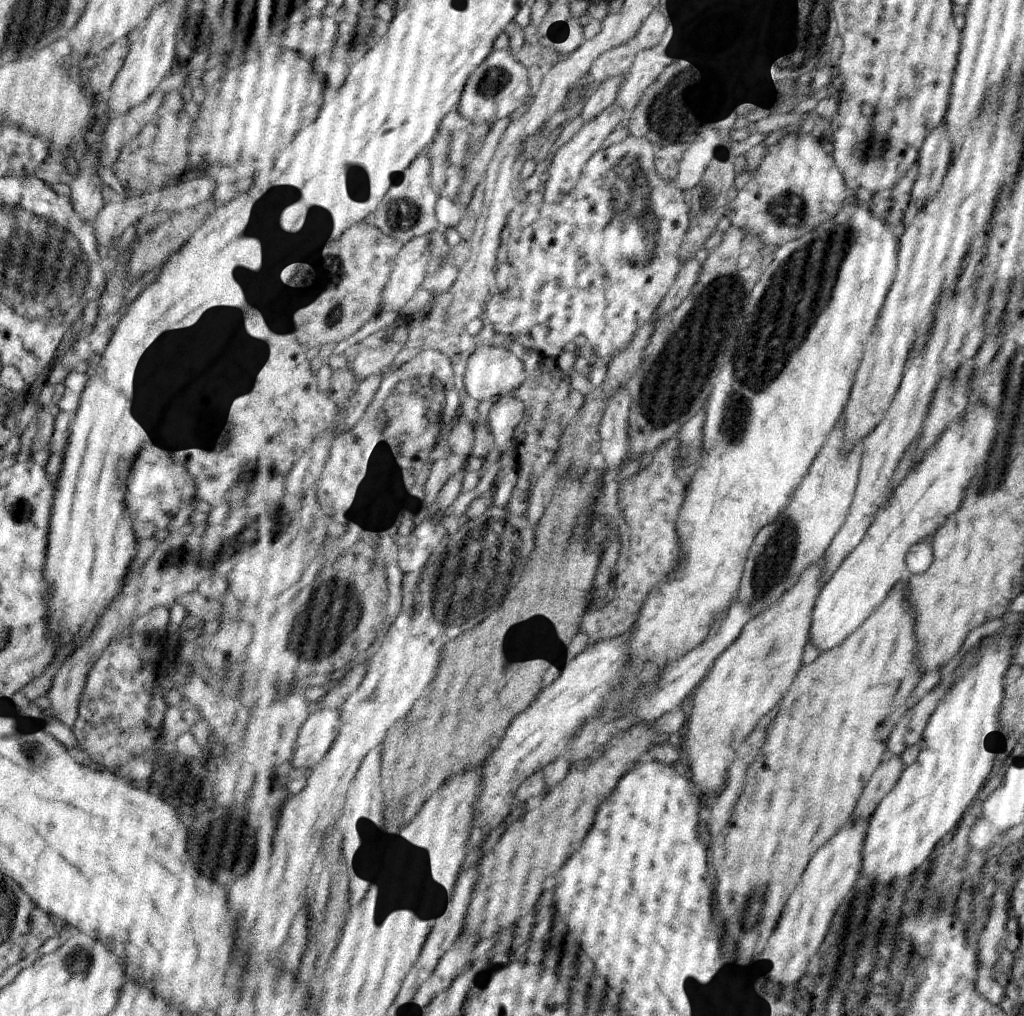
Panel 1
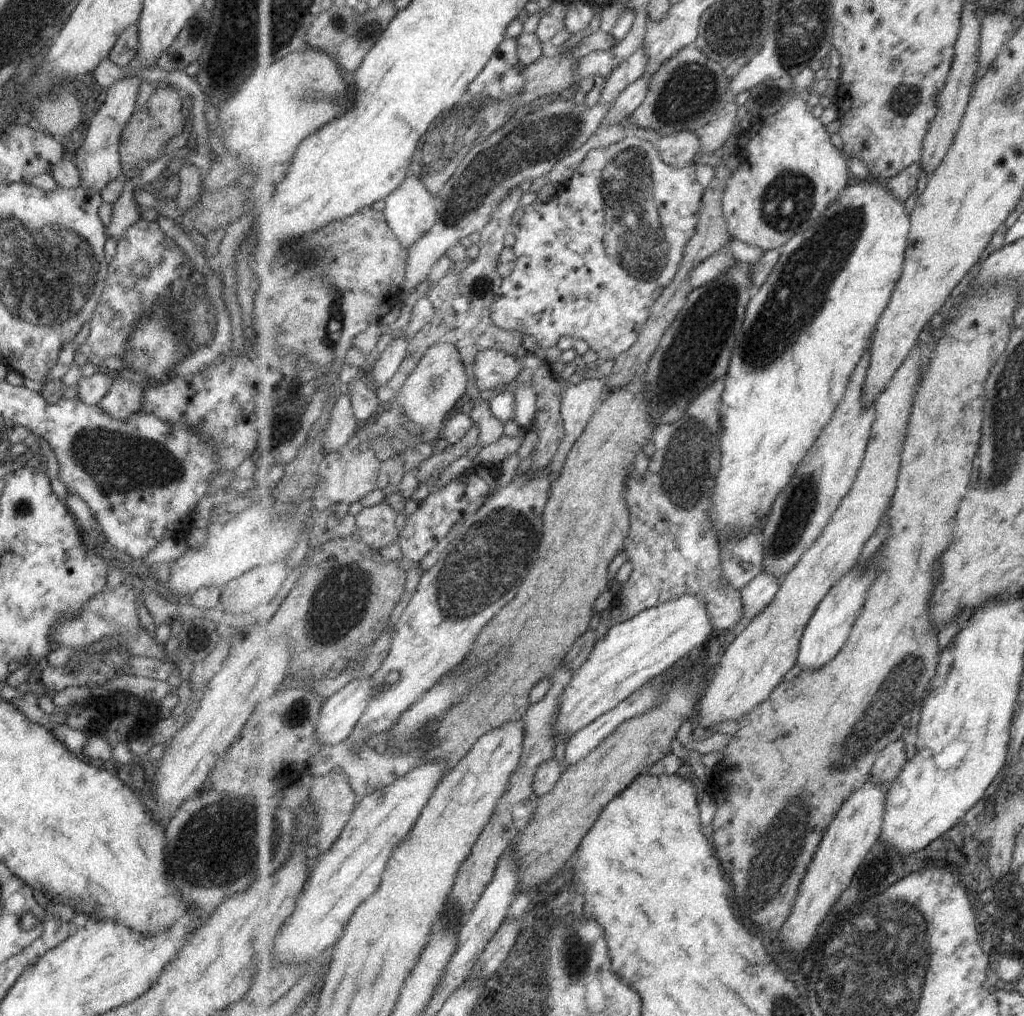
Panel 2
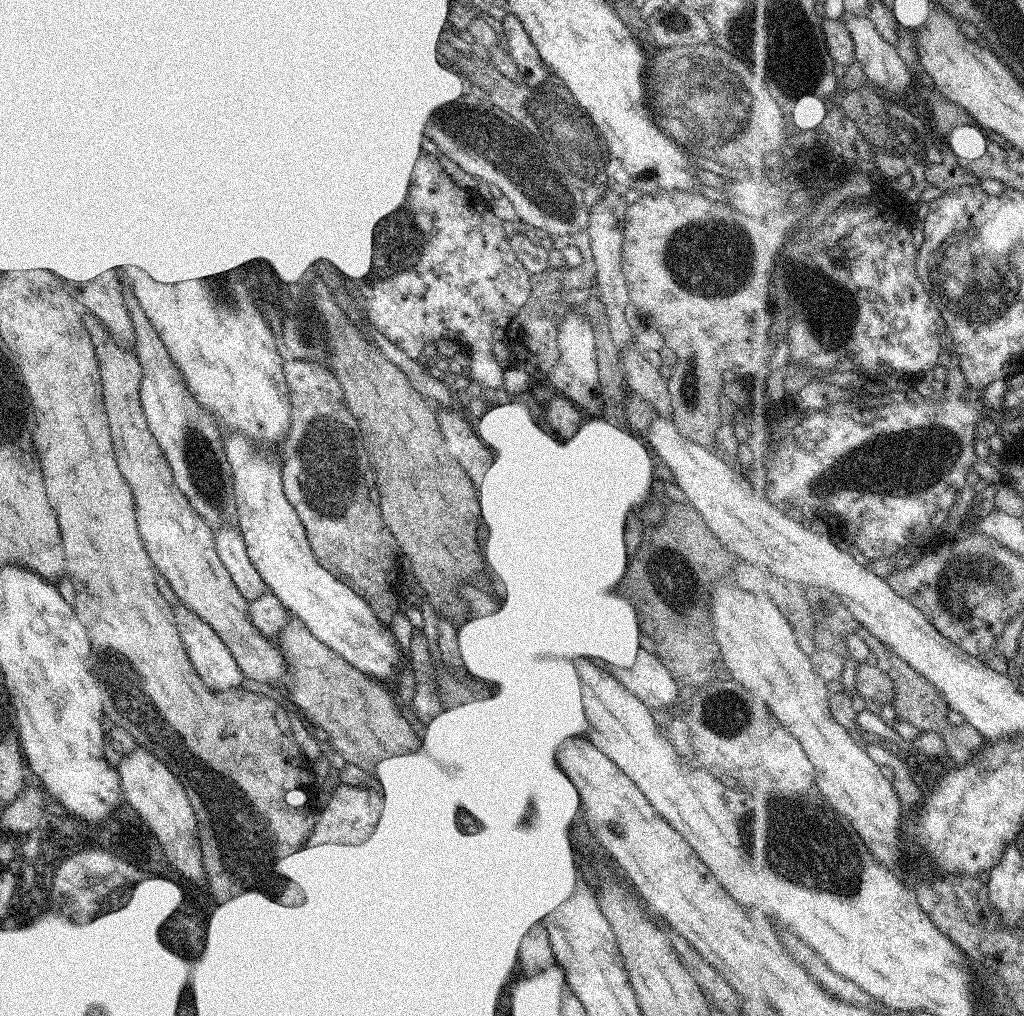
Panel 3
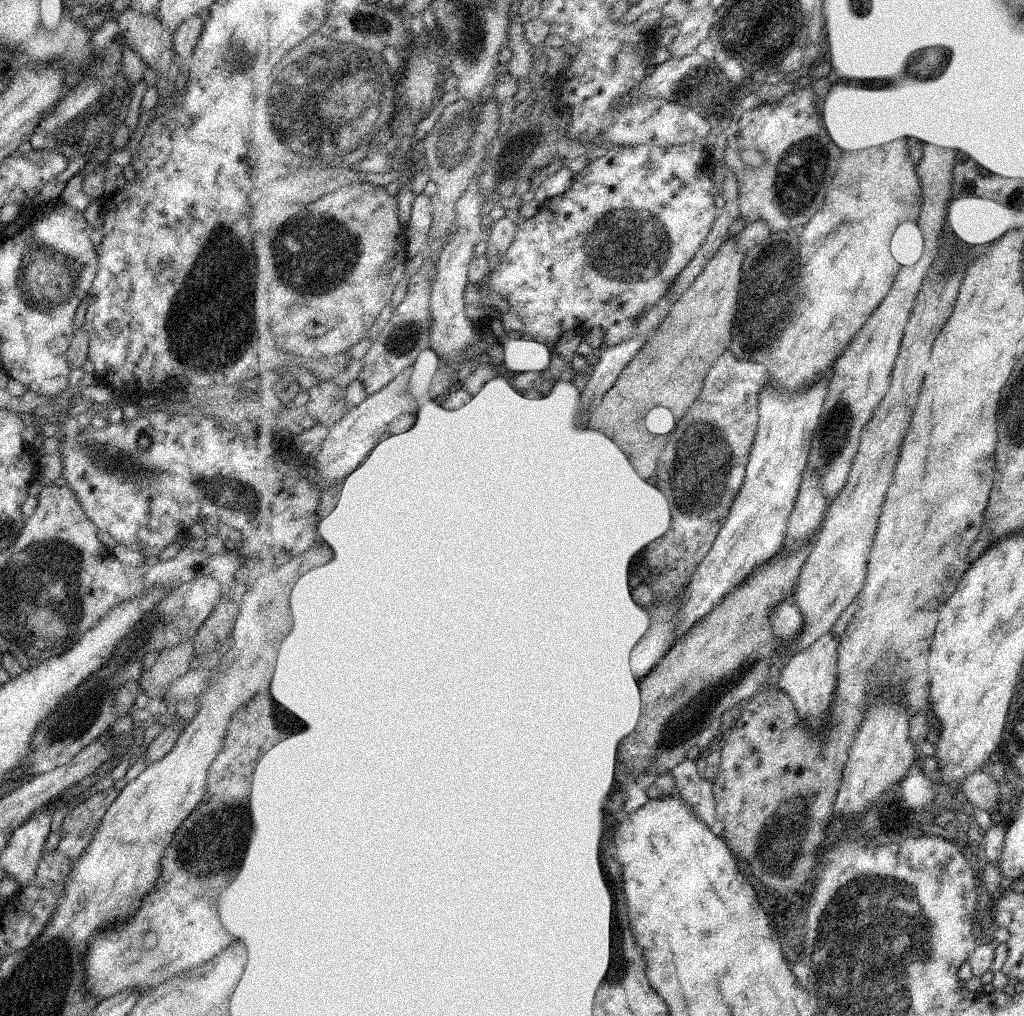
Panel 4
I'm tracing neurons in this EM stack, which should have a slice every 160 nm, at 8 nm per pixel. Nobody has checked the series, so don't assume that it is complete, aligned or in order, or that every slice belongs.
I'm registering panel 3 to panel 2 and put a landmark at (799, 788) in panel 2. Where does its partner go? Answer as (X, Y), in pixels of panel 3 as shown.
(224, 788)

